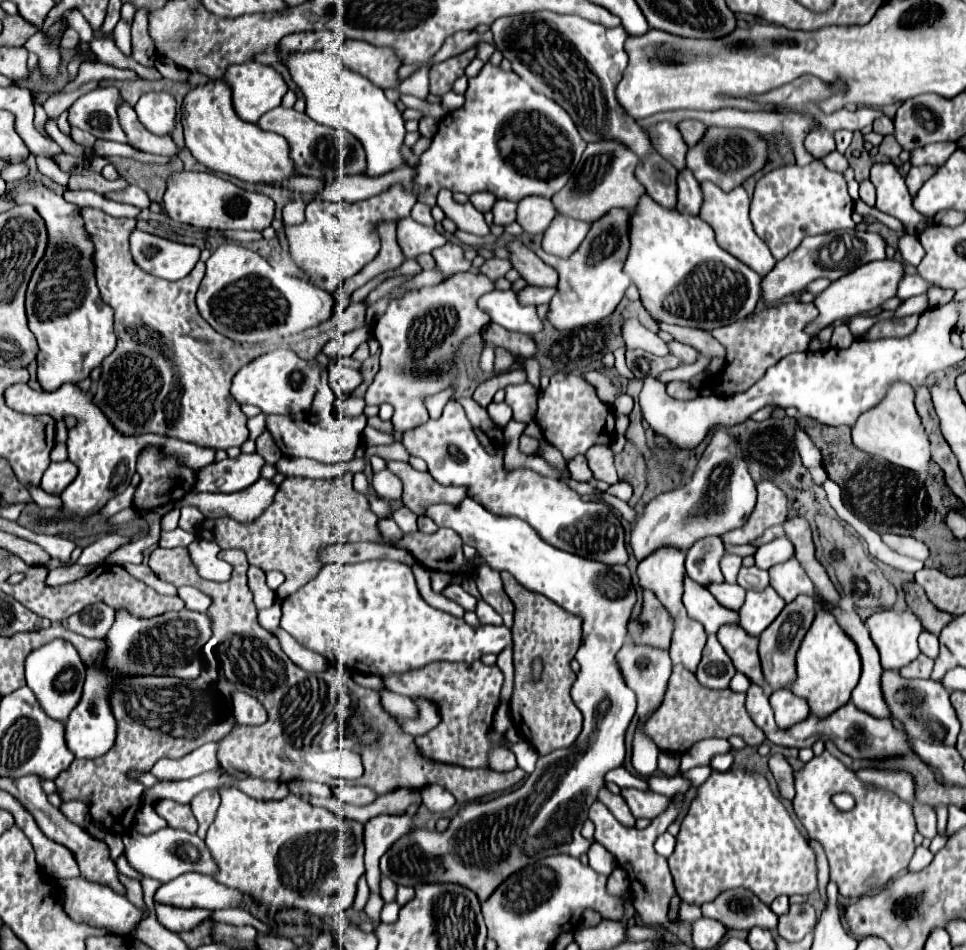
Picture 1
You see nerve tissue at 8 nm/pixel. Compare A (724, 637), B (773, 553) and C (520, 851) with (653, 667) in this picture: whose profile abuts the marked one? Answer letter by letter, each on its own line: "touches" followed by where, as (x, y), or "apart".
A: apart
B: apart
C: touches (634, 695)

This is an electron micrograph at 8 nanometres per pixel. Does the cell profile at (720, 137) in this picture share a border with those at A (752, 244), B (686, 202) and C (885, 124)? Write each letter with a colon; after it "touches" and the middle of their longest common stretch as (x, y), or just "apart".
A: touches (720, 187)
B: touches (692, 174)
C: apart

